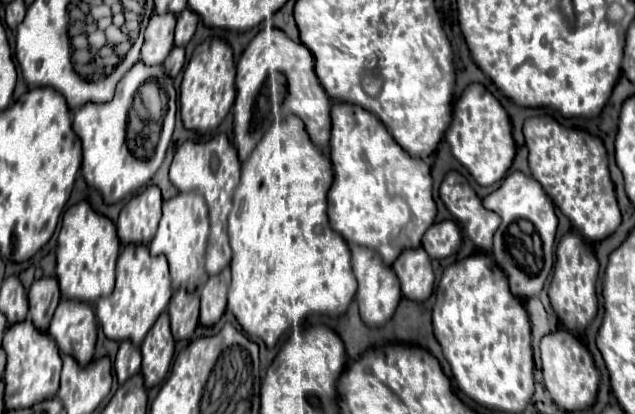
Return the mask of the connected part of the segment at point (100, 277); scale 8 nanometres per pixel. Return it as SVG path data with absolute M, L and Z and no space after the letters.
M80 202L66 210L62 216L62 228L58 234L58 282L62 298L80 300L94 304L102 296L114 292L114 268L120 254L120 240L116 236L116 226L106 216L96 214L88 202Z

